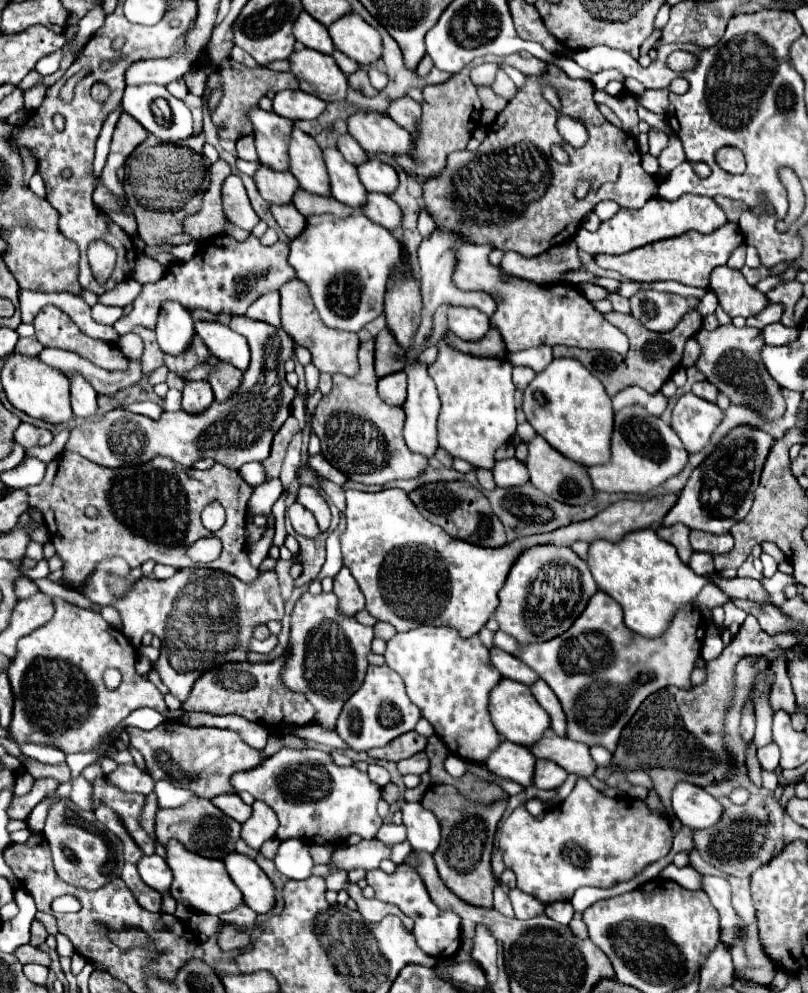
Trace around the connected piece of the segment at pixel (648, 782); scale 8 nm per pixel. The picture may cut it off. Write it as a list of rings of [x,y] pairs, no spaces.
[[[635,770],[635,772],[625,772],[625,774],[627,774],[627,780],[629,780],[631,784],[643,786],[643,788],[647,788],[647,790],[651,790],[651,788],[653,788],[653,780],[651,780],[645,772]]]

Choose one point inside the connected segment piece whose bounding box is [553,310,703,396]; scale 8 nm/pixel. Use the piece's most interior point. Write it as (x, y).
(653, 357)

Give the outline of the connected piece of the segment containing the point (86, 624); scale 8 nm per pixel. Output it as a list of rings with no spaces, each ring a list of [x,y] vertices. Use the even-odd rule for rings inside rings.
[[[53,598],[53,604],[53,618],[19,640],[17,656],[7,668],[15,698],[13,720],[9,724],[7,736],[9,740],[15,744],[31,742],[37,746],[53,746],[65,754],[91,752],[97,750],[101,740],[107,738],[133,710],[149,706],[161,712],[169,722],[181,722],[189,728],[233,728],[251,748],[265,748],[269,736],[267,728],[243,716],[211,716],[169,710],[161,692],[135,672],[137,650],[121,630],[109,626],[99,612],[79,608],[61,598]],[[107,668],[117,668],[123,676],[117,690],[109,690],[103,684],[103,672]]]

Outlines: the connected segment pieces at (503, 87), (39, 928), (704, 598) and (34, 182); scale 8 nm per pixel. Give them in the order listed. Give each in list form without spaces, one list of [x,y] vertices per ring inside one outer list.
[[[499,70],[499,80],[497,80],[497,84],[493,84],[493,90],[497,90],[499,96],[503,96],[507,100],[511,100],[515,96],[515,92],[517,92],[513,80],[503,70]]]
[[[33,920],[33,924],[31,924],[31,944],[33,944],[33,946],[39,946],[39,944],[45,942],[47,936],[49,936],[49,934],[47,934],[45,926],[43,926],[39,920]]]
[[[707,584],[701,592],[699,592],[699,596],[695,598],[695,606],[703,606],[703,604],[707,604],[709,608],[715,608],[715,606],[723,606],[725,602],[729,602],[731,598],[727,598],[727,594],[721,590],[721,588],[717,588],[715,584]]]
[[[38,168],[36,169],[35,173],[30,179],[29,182],[29,188],[39,197],[39,198],[45,198],[46,192],[45,192],[45,186],[44,182],[42,180],[42,177],[40,175],[40,172]]]

